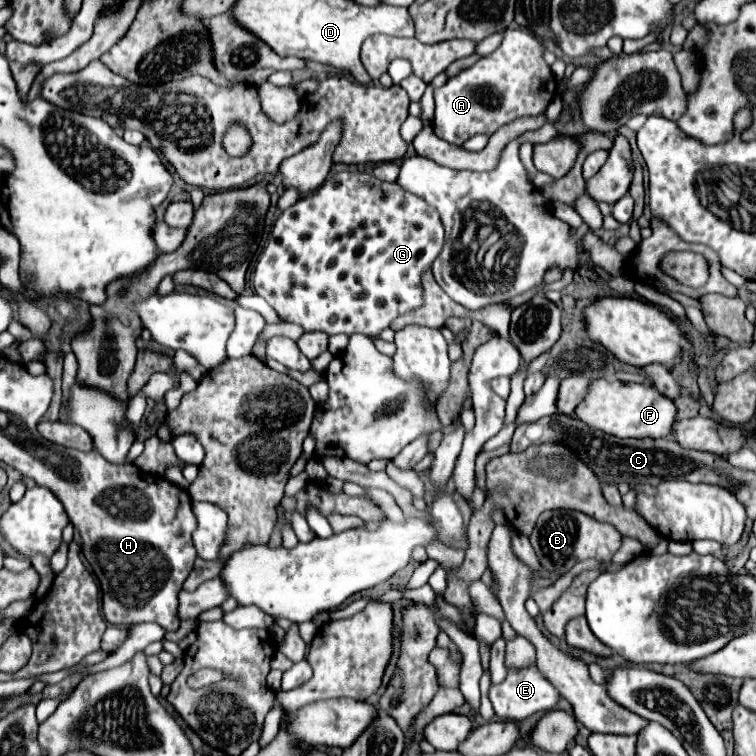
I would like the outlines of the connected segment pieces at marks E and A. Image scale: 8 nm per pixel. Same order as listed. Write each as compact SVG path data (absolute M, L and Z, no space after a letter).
M531 666L527 670L509 670L503 684L491 686L489 698L499 718L525 720L535 712L555 708L559 692L537 666Z
M507 28L501 46L475 66L453 76L435 90L433 132L439 138L463 146L475 134L493 134L519 116L541 114L557 92L557 80L543 60L543 46L531 32Z

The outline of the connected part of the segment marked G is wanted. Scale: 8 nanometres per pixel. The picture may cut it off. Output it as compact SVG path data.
M341 172L341 174L331 174L321 188L317 188L315 192L305 194L303 198L299 198L293 206L289 206L275 222L273 230L271 230L271 238L265 246L265 250L261 252L261 256L257 258L255 270L253 270L253 290L263 296L273 308L275 312L287 320L287 322L295 322L299 326L303 326L305 332L313 332L313 330L323 330L329 336L333 334L367 334L367 336L375 336L379 334L383 328L387 328L391 324L391 320L395 320L397 316L401 316L403 312L409 312L413 308L417 308L423 300L423 288L421 288L421 272L425 272L427 268L431 268L435 256L439 256L441 248L445 242L445 232L443 232L443 224L437 216L437 212L427 206L427 202L419 200L415 194L407 194L403 192L403 188L399 188L399 184L391 184L391 182L381 182L377 180L373 174L369 172Z

